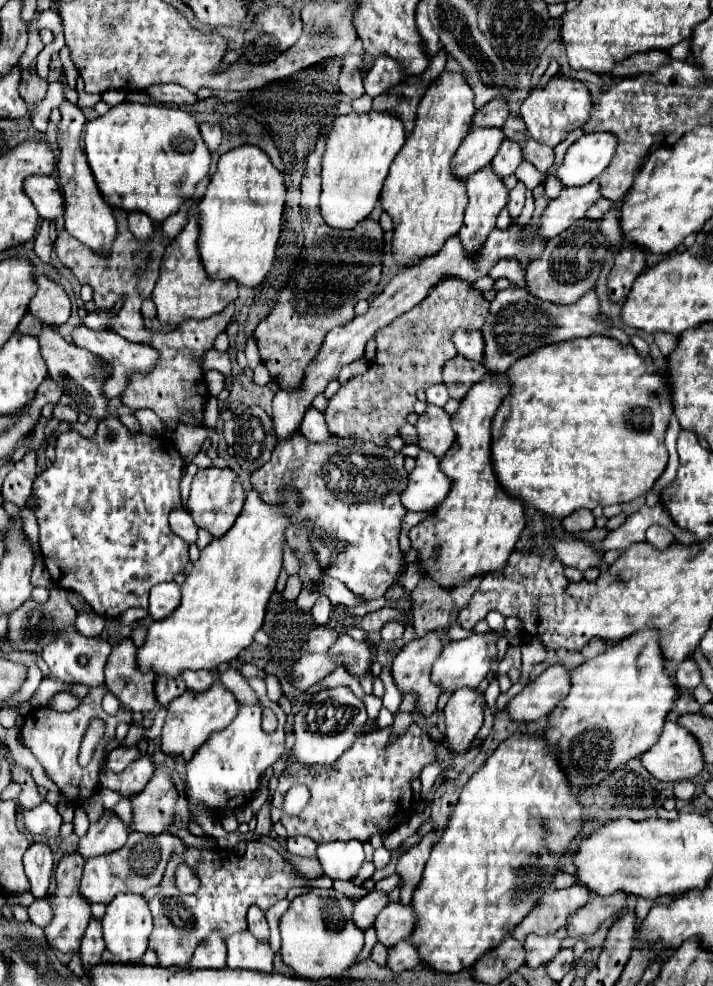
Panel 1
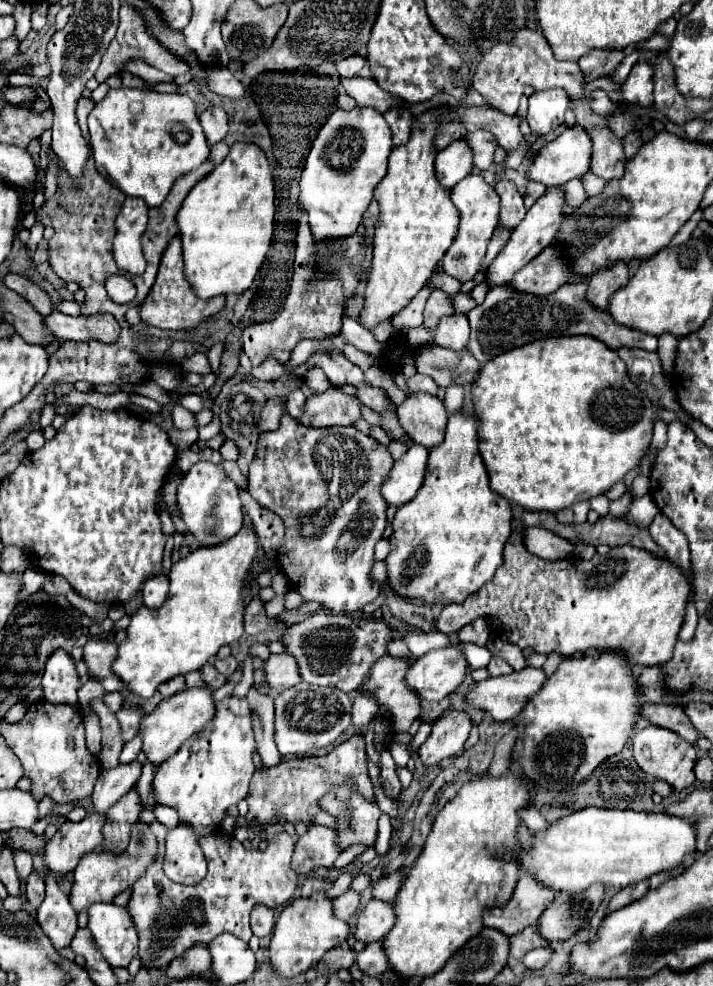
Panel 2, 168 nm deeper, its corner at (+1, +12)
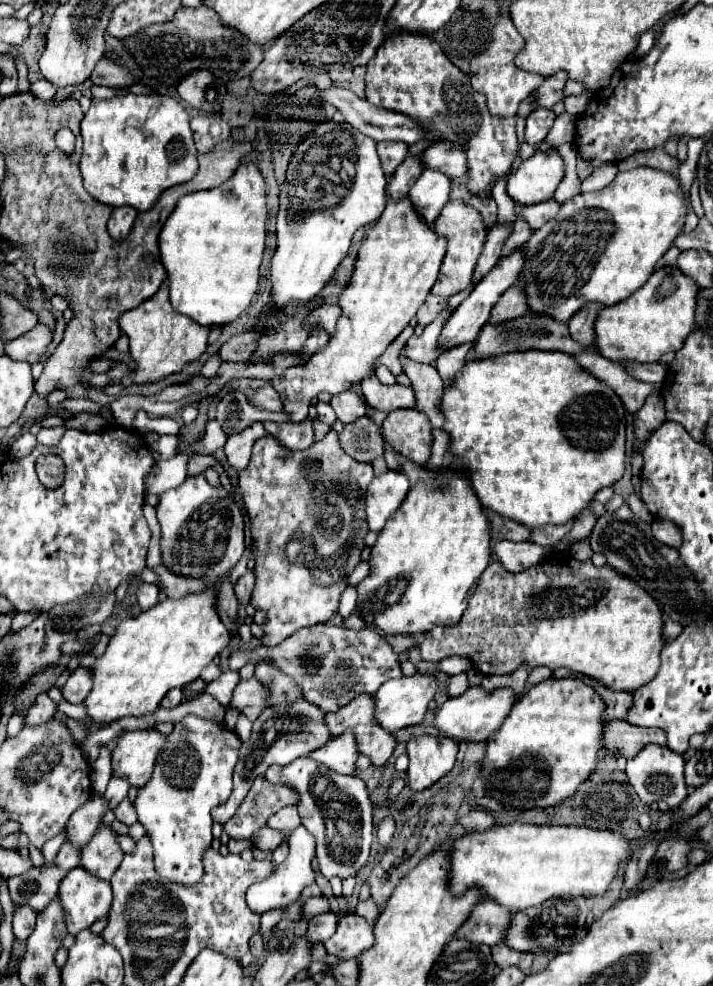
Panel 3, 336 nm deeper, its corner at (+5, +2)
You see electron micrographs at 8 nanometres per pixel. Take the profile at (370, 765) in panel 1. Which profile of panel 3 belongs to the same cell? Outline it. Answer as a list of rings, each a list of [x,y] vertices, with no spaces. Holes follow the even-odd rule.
[[[259,777],[255,779],[237,813],[227,823],[223,823],[223,829],[229,833],[229,837],[249,839],[253,831],[267,825],[267,819],[273,813],[287,805],[297,805],[297,801],[299,797],[295,797],[295,791],[289,791],[289,787],[273,785]]]

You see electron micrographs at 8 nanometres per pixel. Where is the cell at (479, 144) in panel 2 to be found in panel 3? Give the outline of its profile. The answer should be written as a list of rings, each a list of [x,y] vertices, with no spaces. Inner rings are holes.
[[[431,143],[423,153],[421,153],[423,167],[441,171],[447,177],[461,177],[467,171],[467,157],[465,151],[451,145],[451,143]]]

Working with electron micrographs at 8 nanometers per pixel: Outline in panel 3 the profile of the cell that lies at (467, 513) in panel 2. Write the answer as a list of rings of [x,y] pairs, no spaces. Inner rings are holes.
[[[453,469],[439,471],[439,477],[449,477],[447,487],[435,491],[431,491],[431,487],[423,487],[423,483],[411,487],[407,499],[401,503],[399,511],[391,515],[371,547],[371,557],[367,561],[371,567],[369,575],[357,585],[355,613],[381,633],[415,635],[427,633],[435,625],[457,625],[467,607],[469,593],[491,561],[489,521],[481,511],[479,499],[471,491],[469,479]]]

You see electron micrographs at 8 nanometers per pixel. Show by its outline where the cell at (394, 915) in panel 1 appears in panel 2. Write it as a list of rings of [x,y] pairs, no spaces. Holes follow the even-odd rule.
[[[371,899],[367,903],[367,907],[359,913],[355,937],[365,943],[379,941],[393,929],[395,921],[397,921],[397,915],[395,915],[395,909],[391,903]]]

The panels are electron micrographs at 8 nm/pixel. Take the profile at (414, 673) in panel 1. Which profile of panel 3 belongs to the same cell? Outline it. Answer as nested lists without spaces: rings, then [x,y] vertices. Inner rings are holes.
[[[361,695],[353,699],[347,707],[337,713],[325,715],[325,725],[329,727],[329,737],[335,739],[345,731],[353,731],[357,741],[357,751],[371,759],[373,767],[383,767],[395,749],[395,739],[389,731],[383,731],[373,721],[373,699],[371,695]]]

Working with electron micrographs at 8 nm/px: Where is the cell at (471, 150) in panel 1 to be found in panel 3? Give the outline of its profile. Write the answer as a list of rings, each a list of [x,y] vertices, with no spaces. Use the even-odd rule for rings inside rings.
[[[425,169],[411,187],[409,199],[415,211],[421,215],[421,219],[427,225],[431,225],[439,217],[443,205],[449,201],[449,191],[451,191],[451,183],[447,175]]]

